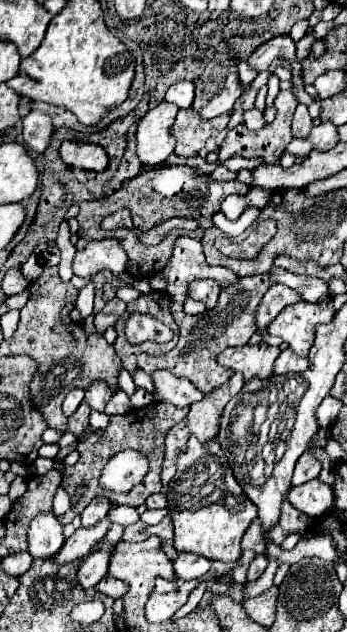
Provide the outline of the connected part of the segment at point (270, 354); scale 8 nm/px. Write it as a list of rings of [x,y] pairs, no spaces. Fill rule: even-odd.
[[[258,344],[258,346],[238,346],[238,348],[226,348],[218,354],[218,364],[226,368],[234,368],[244,376],[246,382],[252,378],[268,380],[272,376],[274,360],[278,358],[280,348]]]

